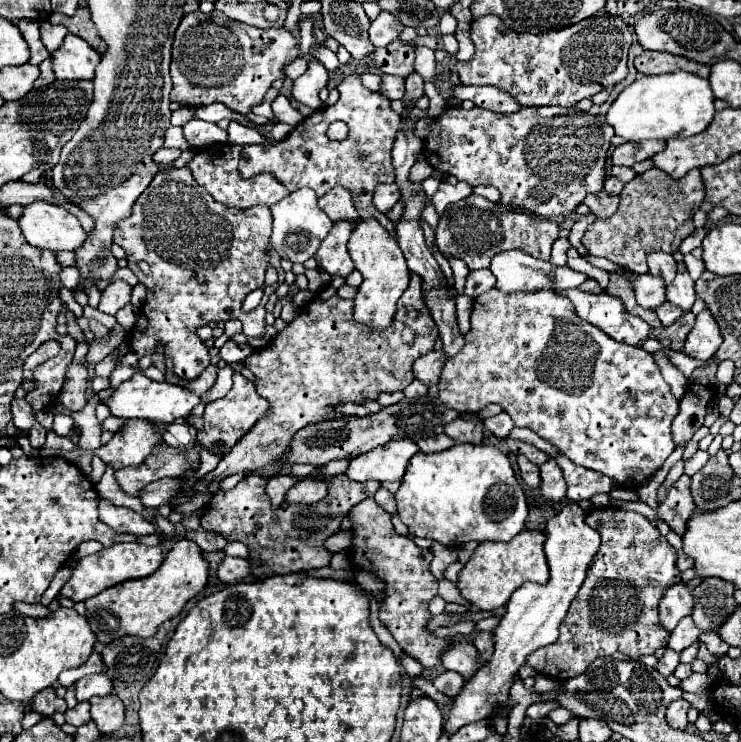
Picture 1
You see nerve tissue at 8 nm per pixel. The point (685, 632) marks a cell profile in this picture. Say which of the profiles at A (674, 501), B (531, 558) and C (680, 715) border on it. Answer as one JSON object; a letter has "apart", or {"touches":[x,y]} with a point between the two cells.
{"A":"apart","B":"apart","C":"apart"}

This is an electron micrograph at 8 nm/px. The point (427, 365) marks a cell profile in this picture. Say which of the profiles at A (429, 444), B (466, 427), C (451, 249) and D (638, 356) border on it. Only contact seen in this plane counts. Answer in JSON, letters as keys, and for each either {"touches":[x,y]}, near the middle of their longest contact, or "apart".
{"A":"apart","B":"apart","C":"apart","D":{"touches":[441,372]}}

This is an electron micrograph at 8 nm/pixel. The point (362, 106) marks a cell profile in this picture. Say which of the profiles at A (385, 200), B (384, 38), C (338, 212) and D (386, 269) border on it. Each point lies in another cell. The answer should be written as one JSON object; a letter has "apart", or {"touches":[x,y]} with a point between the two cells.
{"A":{"touches":[372,196]},"B":"apart","C":{"touches":[350,195]},"D":{"touches":[380,225]}}

